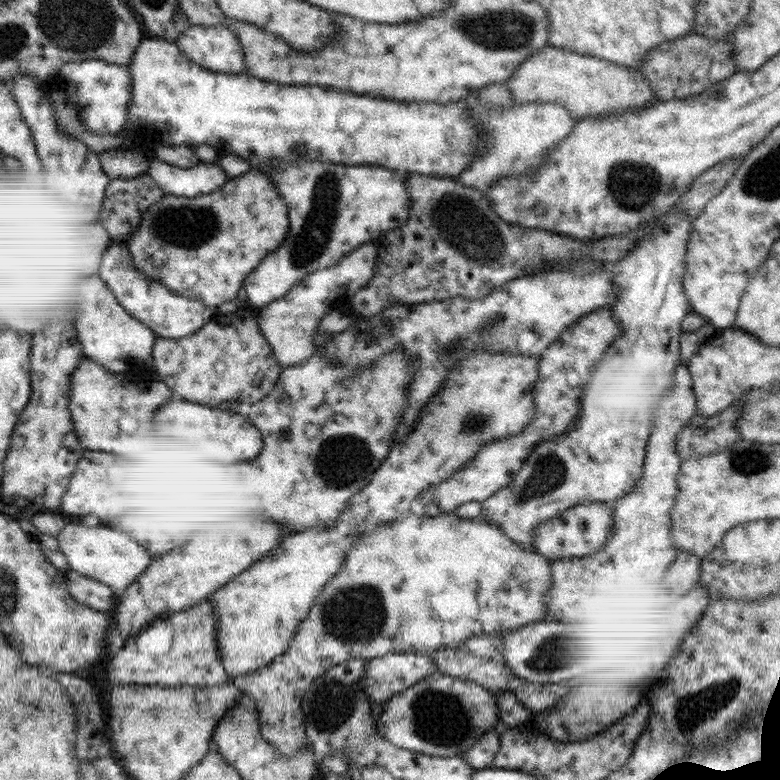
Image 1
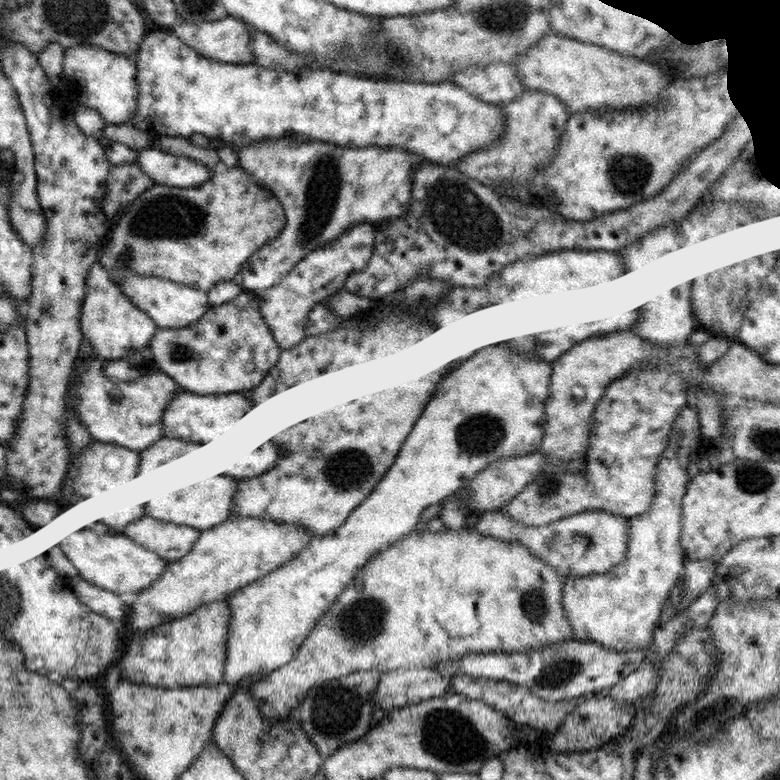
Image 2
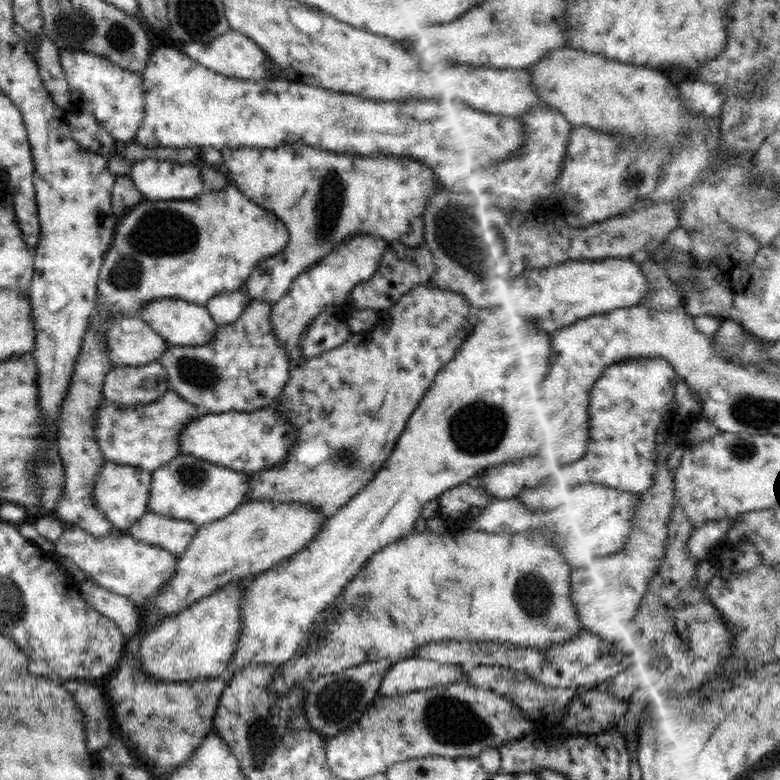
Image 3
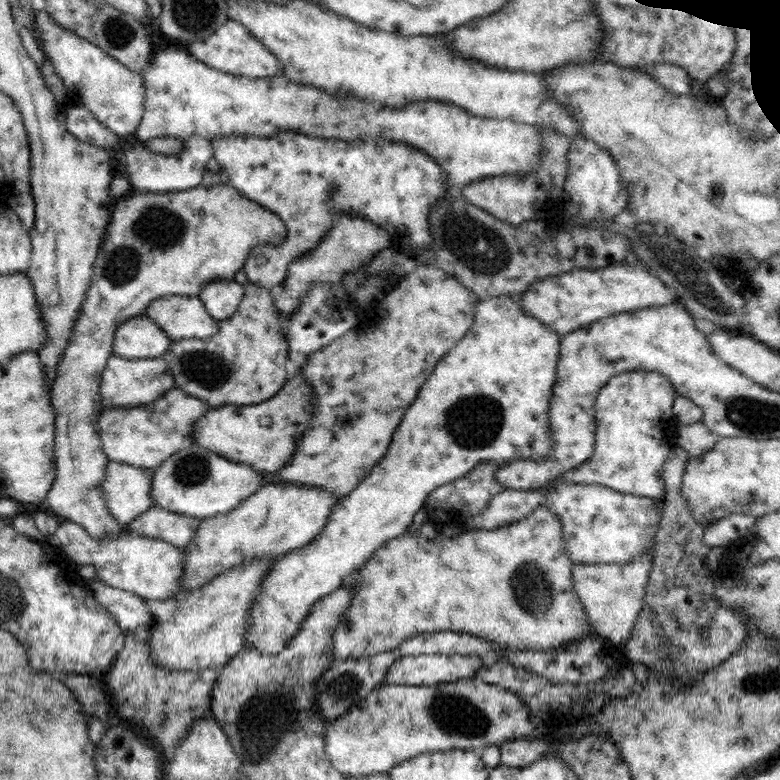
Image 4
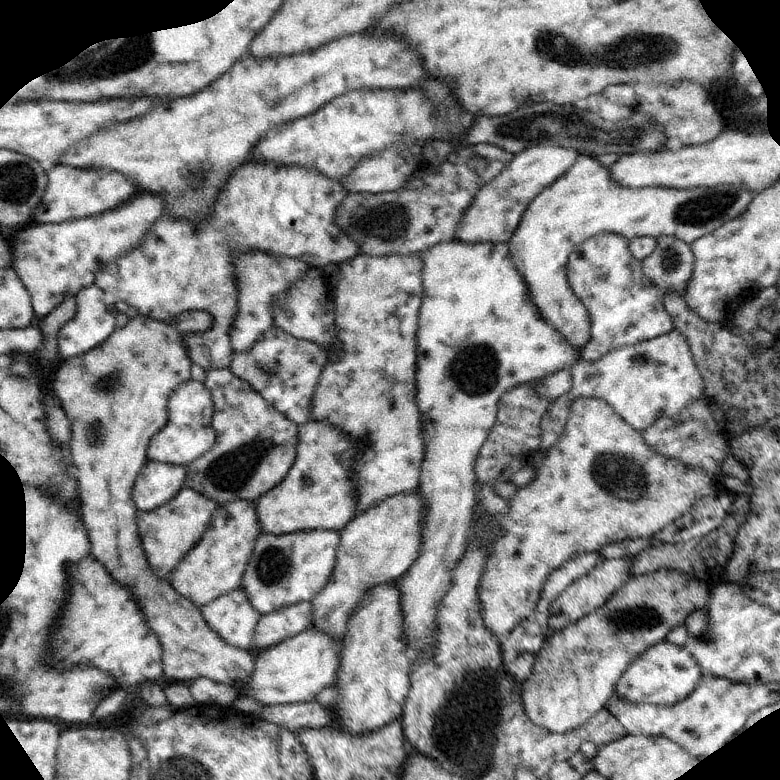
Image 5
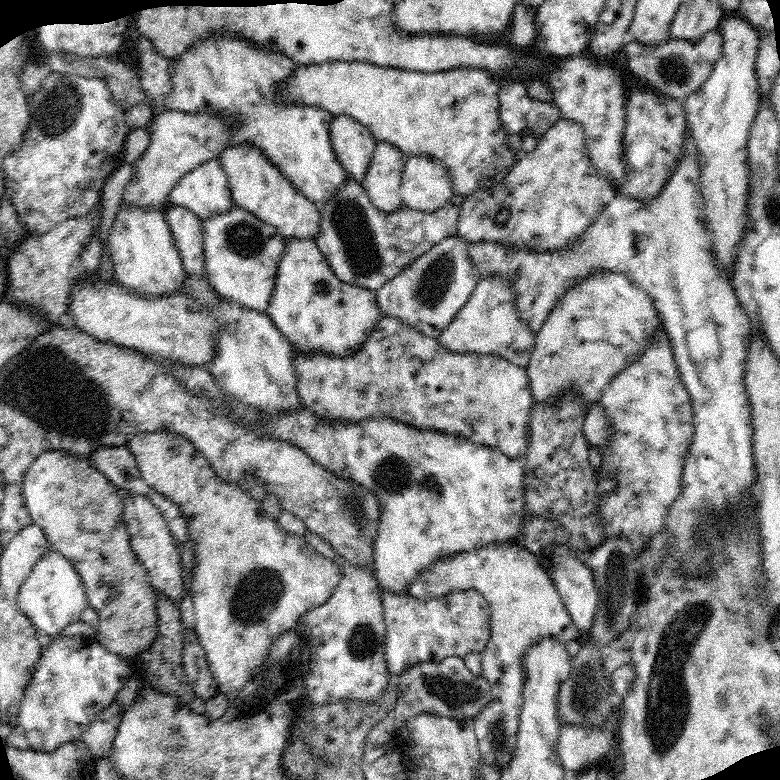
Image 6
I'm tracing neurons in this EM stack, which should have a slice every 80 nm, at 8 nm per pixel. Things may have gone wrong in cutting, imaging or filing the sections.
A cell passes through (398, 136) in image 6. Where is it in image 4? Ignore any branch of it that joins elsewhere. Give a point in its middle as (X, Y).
(158, 244)

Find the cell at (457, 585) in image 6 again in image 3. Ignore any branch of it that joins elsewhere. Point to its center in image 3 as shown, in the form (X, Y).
(736, 399)

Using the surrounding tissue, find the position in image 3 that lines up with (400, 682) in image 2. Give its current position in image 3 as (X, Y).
(398, 672)

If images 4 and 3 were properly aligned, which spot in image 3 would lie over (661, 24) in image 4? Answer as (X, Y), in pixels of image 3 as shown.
(659, 18)

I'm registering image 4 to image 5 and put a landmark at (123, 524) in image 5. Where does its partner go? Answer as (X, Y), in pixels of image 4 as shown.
(94, 353)

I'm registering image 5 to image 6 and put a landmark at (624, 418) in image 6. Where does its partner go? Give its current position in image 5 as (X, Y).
(365, 155)

